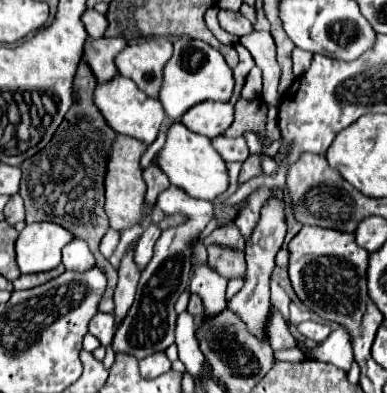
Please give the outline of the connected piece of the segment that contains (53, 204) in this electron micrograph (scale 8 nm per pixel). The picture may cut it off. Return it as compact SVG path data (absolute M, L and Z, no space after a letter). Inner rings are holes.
M85 61L79 63L75 79L73 79L73 105L67 111L63 123L55 131L53 139L45 149L37 155L21 163L21 189L19 195L25 201L27 223L35 221L51 221L59 223L75 237L87 241L91 253L95 255L97 267L105 269L107 273L107 289L99 303L99 311L113 313L113 291L117 285L117 271L111 263L99 253L99 241L105 235L109 221L103 211L105 205L105 169L107 169L107 155L113 139L117 133L105 123L103 115L93 105L93 89L97 81L91 75L91 69Z

